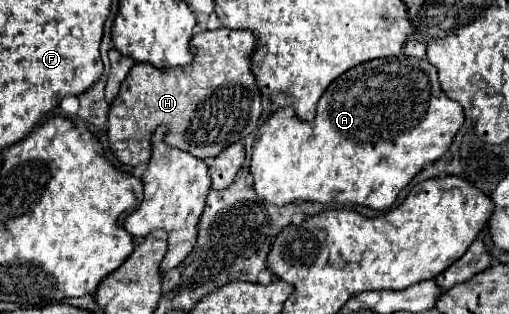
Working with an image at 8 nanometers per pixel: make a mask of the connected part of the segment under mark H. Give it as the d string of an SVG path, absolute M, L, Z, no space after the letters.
M218 28L196 34L192 38L192 46L196 50L196 58L190 66L160 70L150 64L136 64L126 76L126 82L122 82L118 98L110 106L108 114L108 140L122 164L138 166L140 162L150 160L152 134L160 124L166 124L170 130L170 146L178 146L180 150L186 150L202 160L218 156L222 148L228 148L230 144L236 144L258 130L258 120L262 116L262 94L250 68L250 56L256 48L256 36L250 30Z

